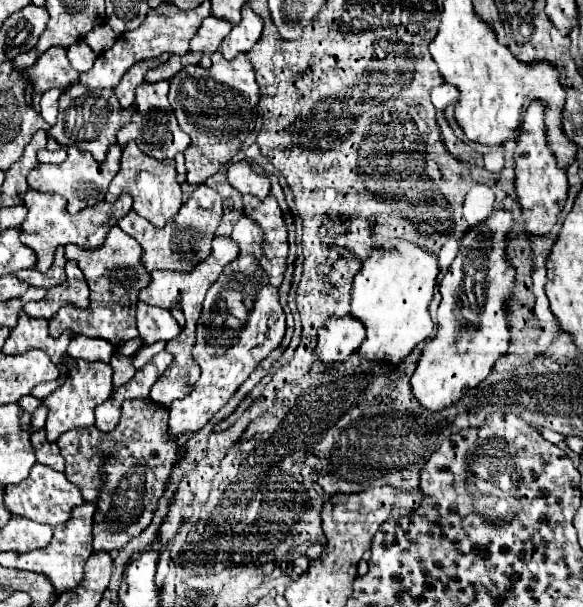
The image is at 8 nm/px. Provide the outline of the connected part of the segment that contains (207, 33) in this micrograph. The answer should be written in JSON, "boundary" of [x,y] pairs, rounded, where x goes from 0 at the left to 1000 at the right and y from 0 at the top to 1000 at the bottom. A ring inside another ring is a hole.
{"boundary":[[[357,26],[343,49],[336,53],[336,59],[326,69],[326,86],[346,86],[350,92],[360,92],[374,82],[377,69],[384,66],[384,59],[398,49],[395,36],[384,36],[384,30],[370,30],[370,26]]]}

